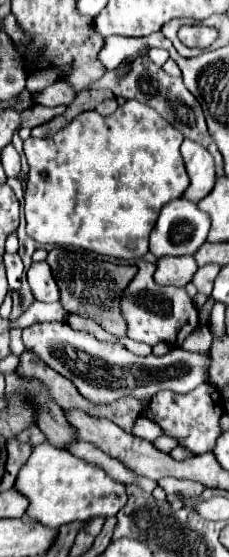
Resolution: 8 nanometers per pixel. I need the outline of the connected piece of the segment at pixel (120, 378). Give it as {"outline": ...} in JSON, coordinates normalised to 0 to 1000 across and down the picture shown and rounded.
{"outline":[[[157,580],[105,591],[96,609],[122,630],[166,634],[201,655],[236,666],[297,677],[358,713],[393,716],[402,724],[480,724],[515,713],[603,713],[646,720],[672,706],[707,698],[742,698],[760,706],[821,706],[891,688],[891,673],[917,659],[917,641],[821,634],[786,623],[751,627],[716,641],[681,637],[585,637],[541,619],[463,619],[393,598],[341,598],[306,591],[288,580]]]}

